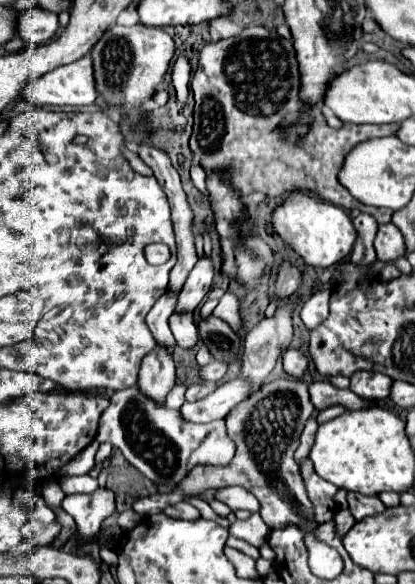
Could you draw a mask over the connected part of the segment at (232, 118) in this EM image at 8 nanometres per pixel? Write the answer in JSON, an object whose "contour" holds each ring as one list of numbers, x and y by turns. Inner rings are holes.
{"contour":[[253,26,235,38,209,42,207,46,203,46,203,50,199,52,199,66,191,80,191,90,195,96,195,126,193,126,193,136,189,146,193,152,193,160,199,162,205,170,227,170,233,178,233,186,239,188,243,196,255,190,267,196,285,196,295,190,307,190,307,192,317,192,317,196,321,196,323,200,335,206,341,206,345,210,359,208,361,212,371,214,379,224,391,222,393,212,389,208,381,210,381,208,371,208,361,204,345,190,345,186,341,186,337,174,347,154,359,142,391,136,397,132,399,124,389,124,389,126,343,124,339,130,333,130,327,126,321,114,321,108,317,106,317,114,313,114,313,126,309,126,309,134,305,134,301,142,289,142,287,138,281,138,281,126,285,126,285,122,293,122,293,118,297,118,297,110,301,110,301,96,299,96,301,80,299,78,301,78,299,62,295,56,293,42,287,38,281,38,275,30]]}

